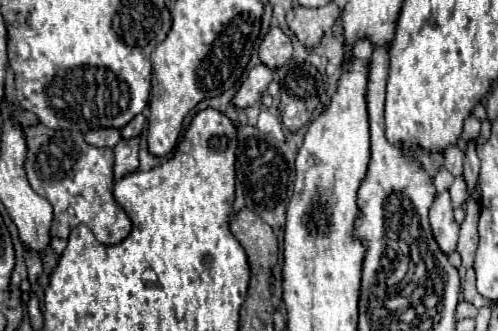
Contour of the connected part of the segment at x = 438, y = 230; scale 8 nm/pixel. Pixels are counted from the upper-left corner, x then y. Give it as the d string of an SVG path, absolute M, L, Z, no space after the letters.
M444 192L434 198L434 204L430 208L430 230L440 246L440 250L450 256L456 250L456 240L458 240L458 224L454 222L452 216L452 204L450 204L450 194Z

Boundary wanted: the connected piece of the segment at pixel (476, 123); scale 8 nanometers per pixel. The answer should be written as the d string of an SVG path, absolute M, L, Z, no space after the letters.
M470 114L470 116L466 118L466 122L464 122L462 138L464 138L464 140L476 140L478 134L480 134L480 120L478 120L474 114Z

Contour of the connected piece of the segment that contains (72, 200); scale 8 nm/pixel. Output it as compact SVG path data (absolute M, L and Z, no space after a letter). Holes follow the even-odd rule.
M44 124L24 128L28 154L26 154L26 174L34 192L48 198L54 206L52 236L68 240L68 234L78 224L86 224L98 242L104 246L122 242L130 230L132 222L128 214L118 206L112 196L114 186L114 152L112 148L90 146L82 132L70 130L52 130ZM56 190L66 190L66 194L56 194ZM62 196L62 198L60 198Z

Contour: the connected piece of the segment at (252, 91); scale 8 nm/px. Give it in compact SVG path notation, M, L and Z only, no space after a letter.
M264 64L254 66L254 68L250 70L248 78L244 80L242 88L240 88L238 94L234 96L232 104L238 106L238 108L246 108L246 106L256 104L256 102L262 98L262 94L266 92L266 88L268 88L268 84L272 82L274 74L276 74L276 72L270 70L270 68L266 68Z

